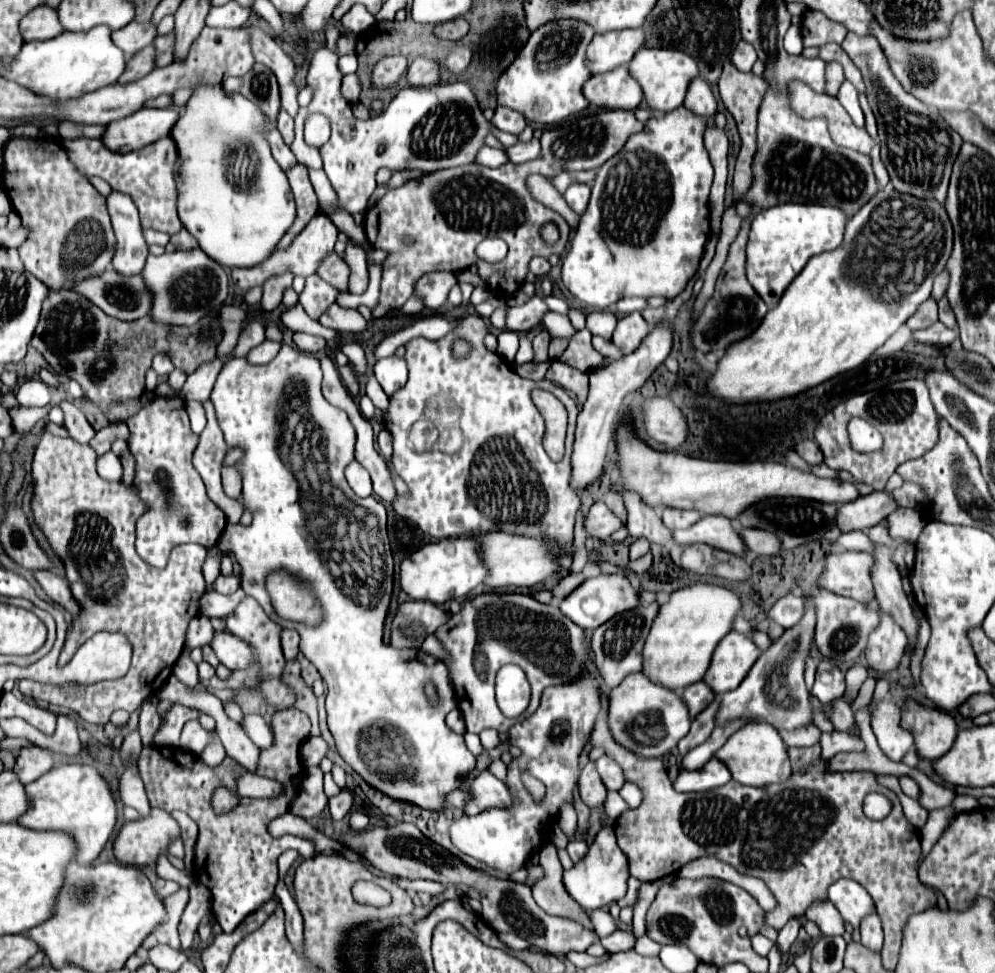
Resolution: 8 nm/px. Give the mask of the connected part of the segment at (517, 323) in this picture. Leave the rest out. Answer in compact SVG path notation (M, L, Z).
M535 295L521 307L511 307L507 313L507 329L517 333L527 333L529 329L537 327L543 319L543 315L549 311L543 297Z

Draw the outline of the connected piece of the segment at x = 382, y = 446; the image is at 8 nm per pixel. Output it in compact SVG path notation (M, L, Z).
M381 429L379 437L377 437L377 443L379 443L379 453L389 461L391 453L393 453L393 439L391 439L391 433L387 429Z

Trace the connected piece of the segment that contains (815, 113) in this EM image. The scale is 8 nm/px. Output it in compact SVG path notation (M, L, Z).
M791 81L791 85L789 85L789 107L791 107L791 111L795 111L797 115L801 115L803 119L815 119L815 117L825 119L825 121L829 123L829 133L831 133L833 141L839 143L841 147L851 147L851 149L855 149L855 151L861 151L861 153L871 155L871 159L873 159L873 169L875 169L879 187L885 187L885 185L889 183L885 165L883 165L881 159L879 159L879 143L877 143L875 139L871 139L865 129L859 129L859 127L853 125L851 117L847 115L847 111L841 107L841 103L839 103L835 97L815 93L809 85L805 85L805 83L801 83L801 81Z

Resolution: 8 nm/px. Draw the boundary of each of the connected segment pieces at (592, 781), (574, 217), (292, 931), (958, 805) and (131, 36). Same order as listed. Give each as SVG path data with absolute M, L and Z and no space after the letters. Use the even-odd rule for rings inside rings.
M587 765L579 777L579 795L587 807L603 805L607 799L607 789L599 781L599 773L595 773L595 765Z
M531 175L527 183L529 183L529 189L531 189L531 193L533 193L533 197L535 197L537 201L541 201L543 205L549 205L553 211L561 213L561 215L565 217L565 221L571 225L571 229L577 231L577 227L579 227L579 215L573 213L573 211L565 205L563 195L559 195L545 177L541 177L541 175Z
M287 887L277 893L281 899L281 905L285 909L285 929L287 929L287 937L289 941L295 945L297 951L301 951L301 943L303 943L303 917L291 897L291 893L287 891Z
M955 795L955 801L951 803L951 807L955 809L955 813L959 811L973 811L979 807L979 801L975 797L969 797L969 795Z
M131 21L129 25L125 25L123 29L115 31L111 35L111 39L115 41L115 45L125 53L125 57L133 57L139 49L147 47L153 43L155 39L155 27L151 23L147 25L139 25L135 21Z

